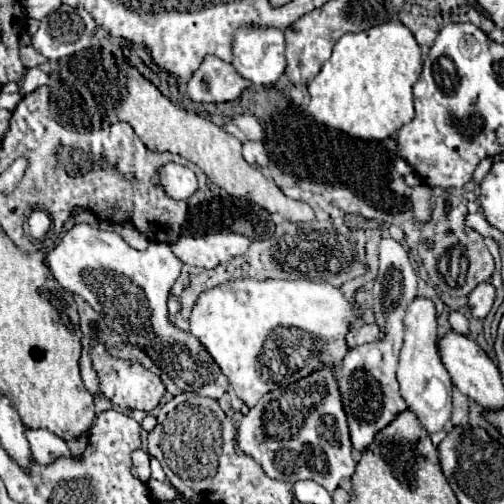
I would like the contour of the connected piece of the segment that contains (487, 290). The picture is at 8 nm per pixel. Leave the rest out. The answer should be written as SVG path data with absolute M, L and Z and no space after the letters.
M490 282L478 284L470 294L468 294L468 306L470 306L470 314L472 318L486 318L486 314L490 312L494 302L494 288Z

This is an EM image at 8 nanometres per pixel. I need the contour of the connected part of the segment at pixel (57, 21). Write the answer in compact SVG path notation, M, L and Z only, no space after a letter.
M60 6L40 20L38 34L32 36L32 46L48 60L72 56L90 46L96 22L84 8Z

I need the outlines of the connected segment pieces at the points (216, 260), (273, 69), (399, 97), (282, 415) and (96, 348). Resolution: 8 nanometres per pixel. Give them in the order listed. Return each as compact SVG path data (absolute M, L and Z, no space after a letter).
M218 232L208 236L178 236L176 242L170 244L174 256L188 264L198 268L214 268L232 256L240 256L248 250L250 240L242 234L234 232Z
M238 28L234 36L234 68L254 86L278 82L286 70L284 34L278 28Z
M386 22L358 34L346 34L336 42L332 58L320 68L320 72L308 84L310 92L308 112L316 122L322 122L334 130L342 130L354 138L386 140L414 118L412 88L418 82L420 72L422 72L420 46L414 40L414 34L404 24Z
M322 364L320 370L308 374L306 378L300 378L296 382L296 388L286 390L272 390L264 394L254 408L242 418L236 434L236 442L240 450L248 456L252 456L256 462L262 464L264 472L276 480L284 482L296 482L296 480L316 480L320 486L324 486L328 492L334 492L342 478L350 478L356 468L356 458L352 454L352 442L348 432L348 420L340 398L338 378L332 374L330 364Z
M92 330L92 338L90 338L90 360L92 360L92 368L98 374L98 382L100 382L100 392L116 406L120 408L130 408L130 410L144 410L144 412L152 412L158 402L162 400L166 386L162 382L162 378L158 374L152 374L150 370L146 370L140 362L130 362L130 360L122 360L112 356L106 346L100 342L98 338L98 330Z

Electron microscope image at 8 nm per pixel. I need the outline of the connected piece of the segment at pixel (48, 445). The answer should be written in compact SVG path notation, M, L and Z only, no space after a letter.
M38 428L38 430L26 430L26 440L30 444L30 450L32 450L32 456L38 464L52 464L52 460L56 460L56 456L72 456L66 442L44 430L44 428Z

